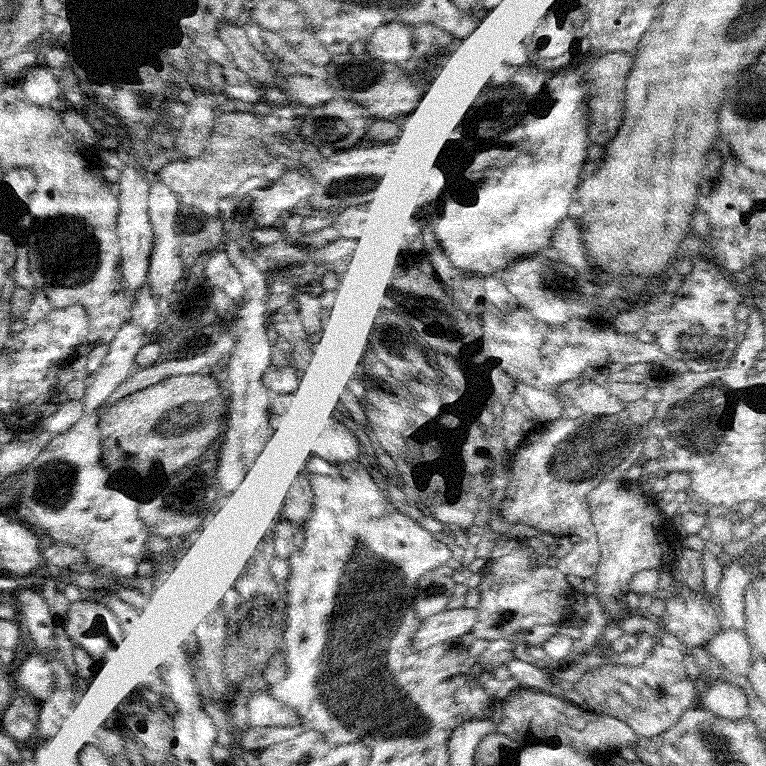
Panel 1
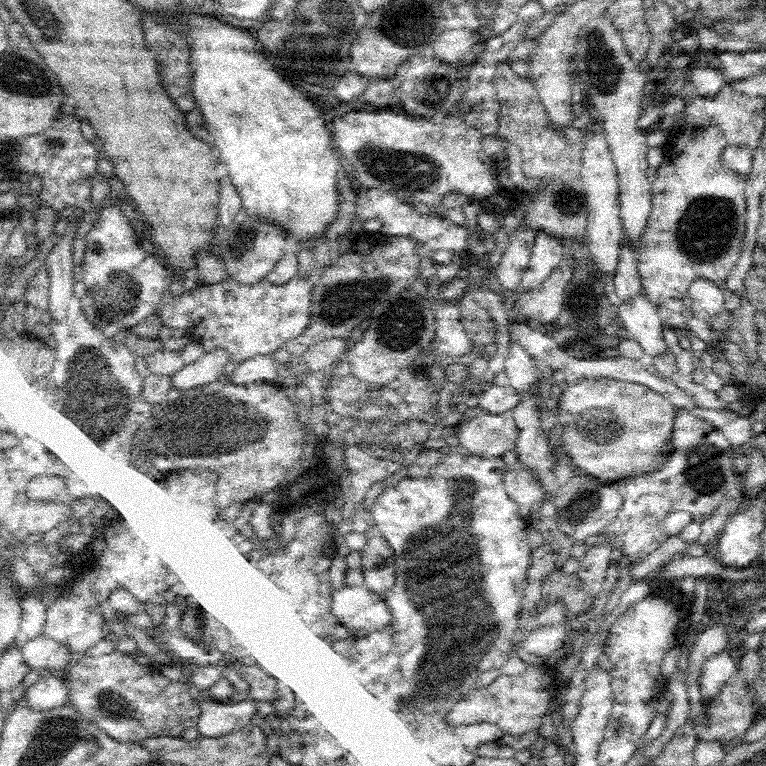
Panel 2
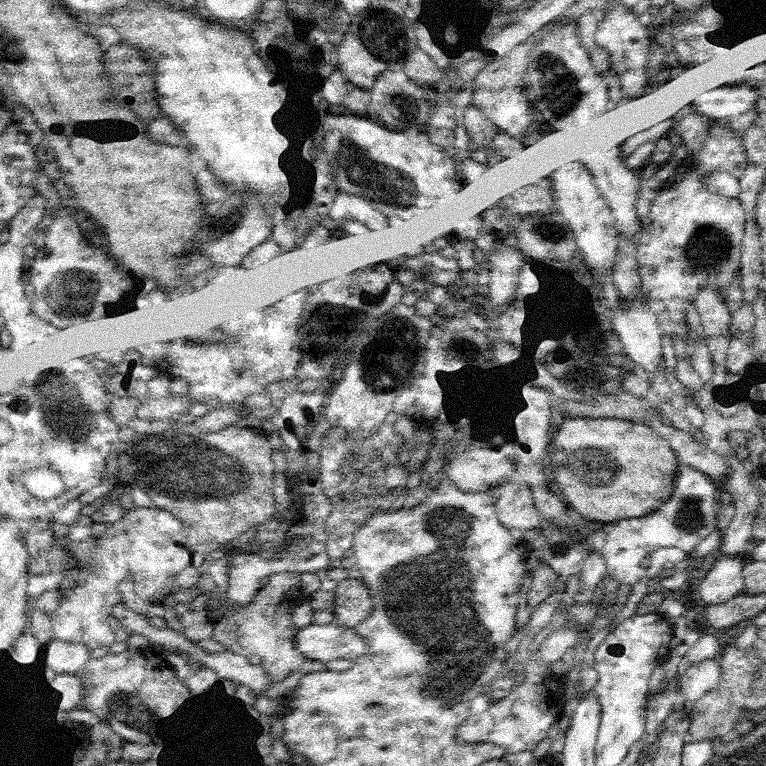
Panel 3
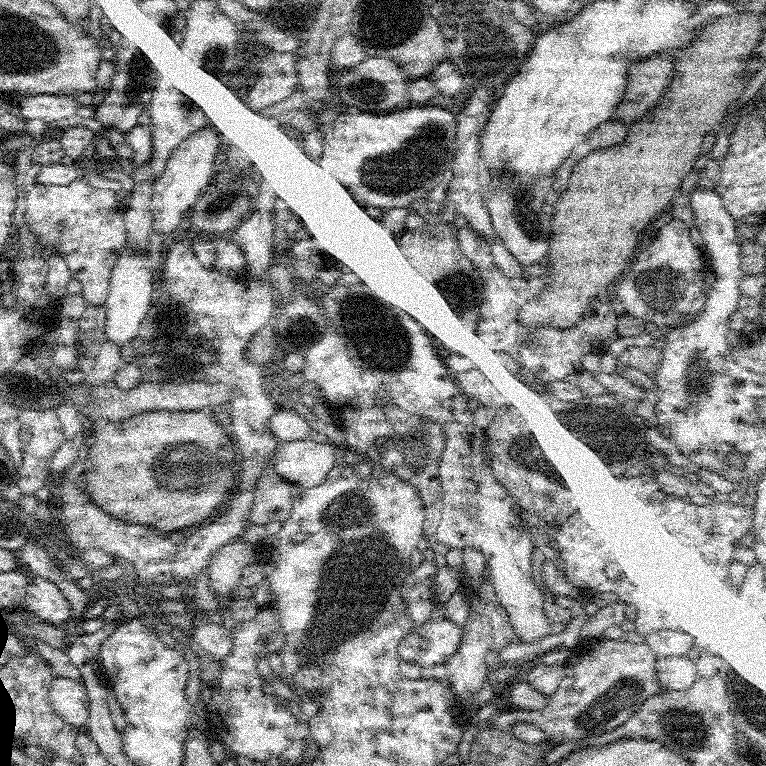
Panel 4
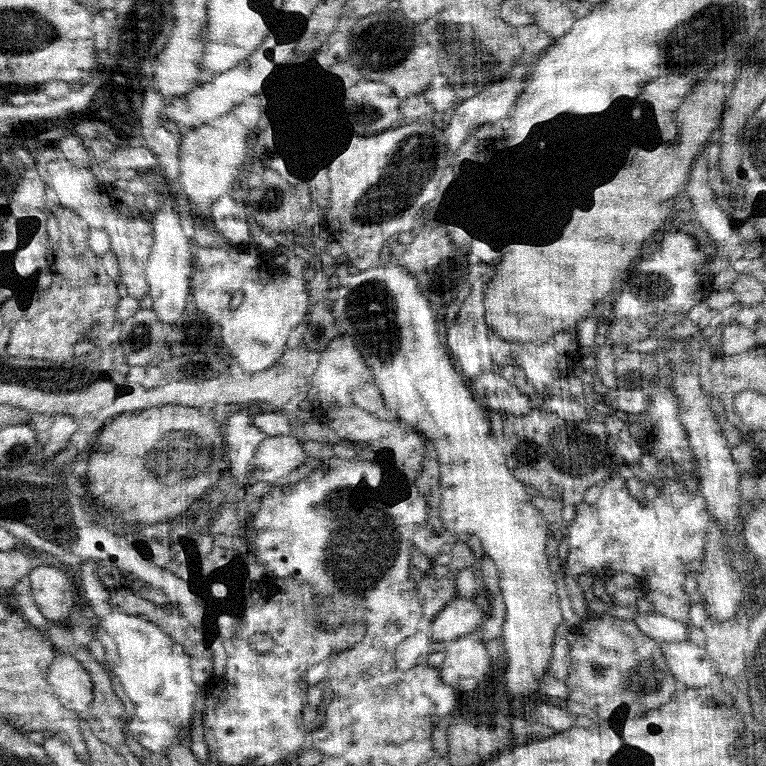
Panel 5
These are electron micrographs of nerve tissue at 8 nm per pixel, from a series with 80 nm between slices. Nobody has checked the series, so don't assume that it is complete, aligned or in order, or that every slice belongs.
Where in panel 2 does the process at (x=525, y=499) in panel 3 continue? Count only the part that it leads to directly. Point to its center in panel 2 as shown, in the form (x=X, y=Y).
(x=518, y=485)

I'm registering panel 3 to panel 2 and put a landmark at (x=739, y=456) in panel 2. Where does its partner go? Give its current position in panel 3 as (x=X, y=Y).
(x=729, y=502)

